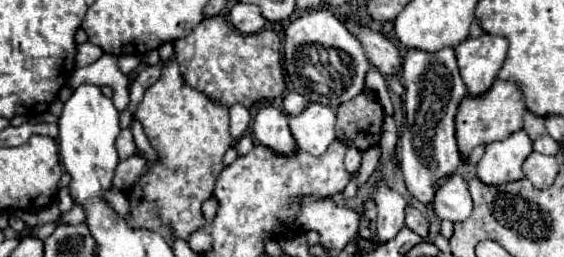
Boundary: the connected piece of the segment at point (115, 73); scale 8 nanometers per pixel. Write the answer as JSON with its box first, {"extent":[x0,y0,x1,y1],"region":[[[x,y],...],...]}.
{"extent":[68,54,130,112],"region":[[[104,54],[98,62],[76,68],[74,74],[68,80],[70,88],[78,88],[78,84],[84,84],[86,78],[96,78],[96,86],[110,86],[114,88],[114,106],[118,112],[124,112],[130,98],[128,98],[128,76],[120,72],[118,58],[112,54]]]}

